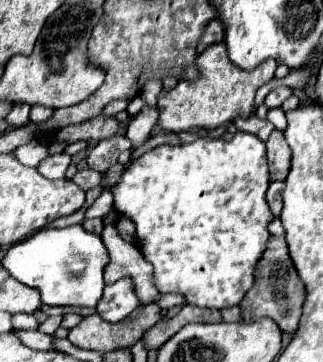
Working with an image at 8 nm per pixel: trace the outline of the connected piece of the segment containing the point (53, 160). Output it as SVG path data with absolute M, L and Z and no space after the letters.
M61 152L61 154L47 156L47 158L37 166L37 170L39 170L45 178L55 180L55 178L63 178L63 176L65 176L65 170L67 170L69 162L71 162L71 156L65 154L65 152Z

